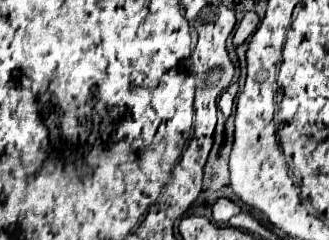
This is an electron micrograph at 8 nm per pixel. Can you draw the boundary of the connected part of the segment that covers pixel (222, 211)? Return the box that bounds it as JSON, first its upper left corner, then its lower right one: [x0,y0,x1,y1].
[212,198,242,224]

